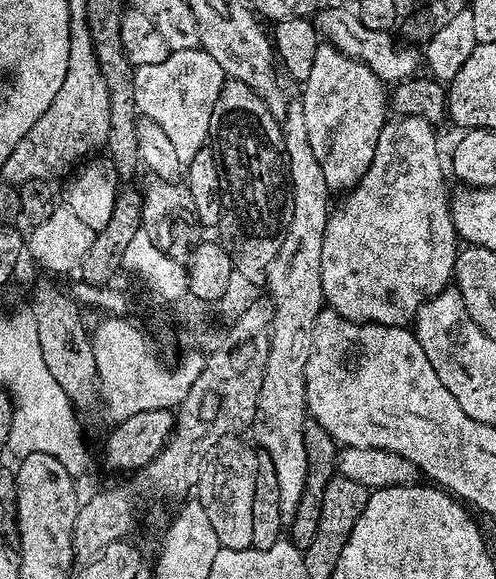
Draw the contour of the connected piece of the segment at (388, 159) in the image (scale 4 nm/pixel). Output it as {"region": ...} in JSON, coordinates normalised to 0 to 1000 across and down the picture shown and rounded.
{"region":[[[804,200],[794,207],[782,209],[778,216],[772,219],[772,226],[768,228],[768,235],[760,242],[760,256],[752,263],[752,276],[744,283],[744,290],[736,297],[736,304],[728,304],[728,311],[716,323],[698,337],[700,342],[692,349],[692,356],[673,358],[671,368],[661,375],[659,392],[655,394],[655,408],[651,409],[651,420],[647,421],[647,497],[651,499],[651,513],[655,516],[657,527],[679,537],[692,549],[704,551],[708,556],[734,558],[734,556],[754,556],[760,563],[810,563],[819,565],[823,558],[835,551],[839,539],[859,525],[859,522],[867,522],[869,516],[879,515],[879,511],[889,506],[893,501],[903,499],[905,489],[911,485],[915,470],[917,470],[917,442],[921,437],[921,423],[917,425],[917,418],[921,420],[921,406],[917,401],[917,389],[913,387],[913,380],[909,378],[909,361],[905,358],[905,328],[899,328],[893,323],[893,294],[897,301],[897,287],[885,282],[885,252],[877,247],[877,223],[879,219],[871,216],[871,212],[861,211],[853,204],[831,204],[827,200]]]}

